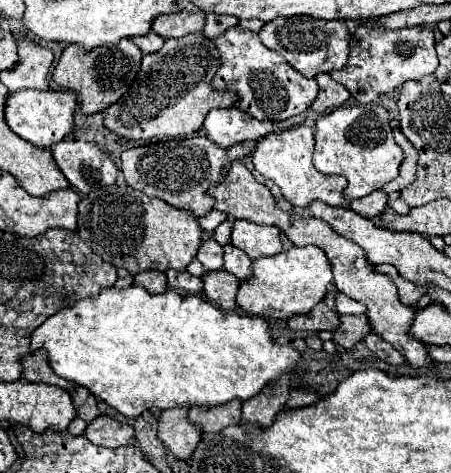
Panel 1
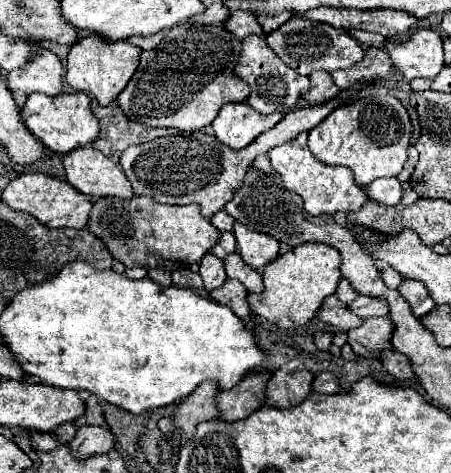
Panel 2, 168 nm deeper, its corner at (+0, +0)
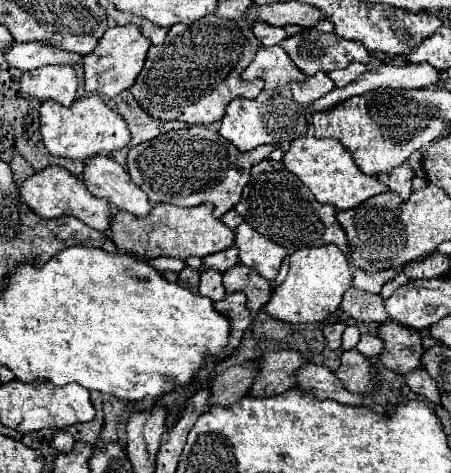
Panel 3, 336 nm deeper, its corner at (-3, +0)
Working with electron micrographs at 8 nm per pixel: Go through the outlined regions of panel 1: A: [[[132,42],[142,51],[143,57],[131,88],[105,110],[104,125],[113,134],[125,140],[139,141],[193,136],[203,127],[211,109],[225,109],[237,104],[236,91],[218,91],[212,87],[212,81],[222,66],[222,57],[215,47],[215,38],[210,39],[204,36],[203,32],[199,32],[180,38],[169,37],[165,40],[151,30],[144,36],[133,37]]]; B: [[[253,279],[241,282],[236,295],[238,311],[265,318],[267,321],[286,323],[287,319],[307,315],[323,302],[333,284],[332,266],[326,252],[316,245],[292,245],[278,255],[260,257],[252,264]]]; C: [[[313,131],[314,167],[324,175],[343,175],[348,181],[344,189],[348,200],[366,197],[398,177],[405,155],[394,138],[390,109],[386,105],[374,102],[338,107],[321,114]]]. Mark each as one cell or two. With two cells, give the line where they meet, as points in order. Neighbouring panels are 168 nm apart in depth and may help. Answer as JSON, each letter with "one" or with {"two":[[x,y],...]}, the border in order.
{"A":{"two":[[165,40],[154,52],[143,54]]},"B":"one","C":"one"}

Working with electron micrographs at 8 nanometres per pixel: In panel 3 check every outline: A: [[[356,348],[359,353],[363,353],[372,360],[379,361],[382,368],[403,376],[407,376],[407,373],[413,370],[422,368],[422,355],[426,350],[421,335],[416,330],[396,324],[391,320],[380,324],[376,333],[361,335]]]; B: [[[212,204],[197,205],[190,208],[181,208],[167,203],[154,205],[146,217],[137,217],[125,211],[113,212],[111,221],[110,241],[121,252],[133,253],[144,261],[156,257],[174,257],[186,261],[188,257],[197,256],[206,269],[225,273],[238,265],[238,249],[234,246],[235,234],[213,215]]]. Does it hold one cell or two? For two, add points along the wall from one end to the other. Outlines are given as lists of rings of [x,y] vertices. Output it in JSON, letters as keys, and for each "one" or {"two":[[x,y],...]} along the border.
{"A":{"two":[[375,333],[383,342],[382,350],[377,359]]},"B":{"two":[[233,246],[217,251],[201,257]]}}

